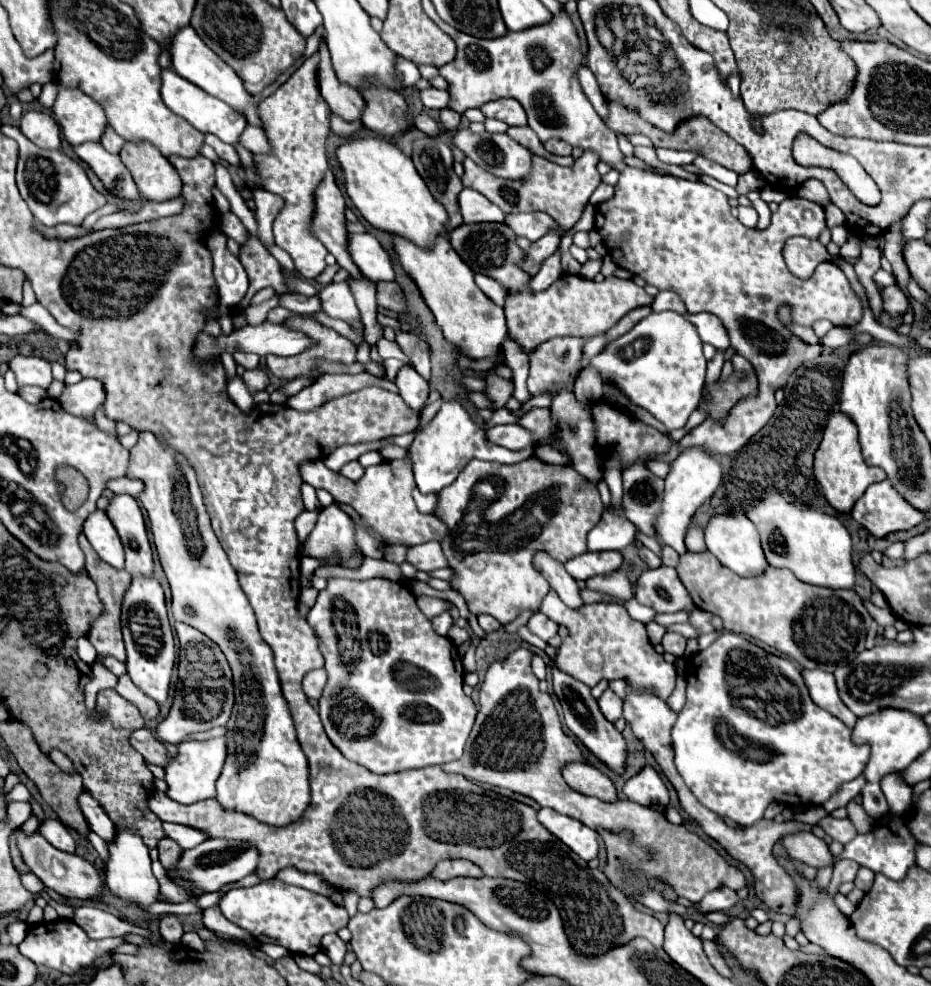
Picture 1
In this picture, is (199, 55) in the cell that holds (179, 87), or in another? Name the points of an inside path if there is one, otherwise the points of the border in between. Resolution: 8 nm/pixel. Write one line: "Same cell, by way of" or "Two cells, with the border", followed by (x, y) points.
Two cells, with the border (173, 69), (182, 78), (192, 82), (193, 85), (200, 86), (202, 90), (205, 90), (205, 93), (224, 100), (234, 110), (242, 113), (247, 125)

